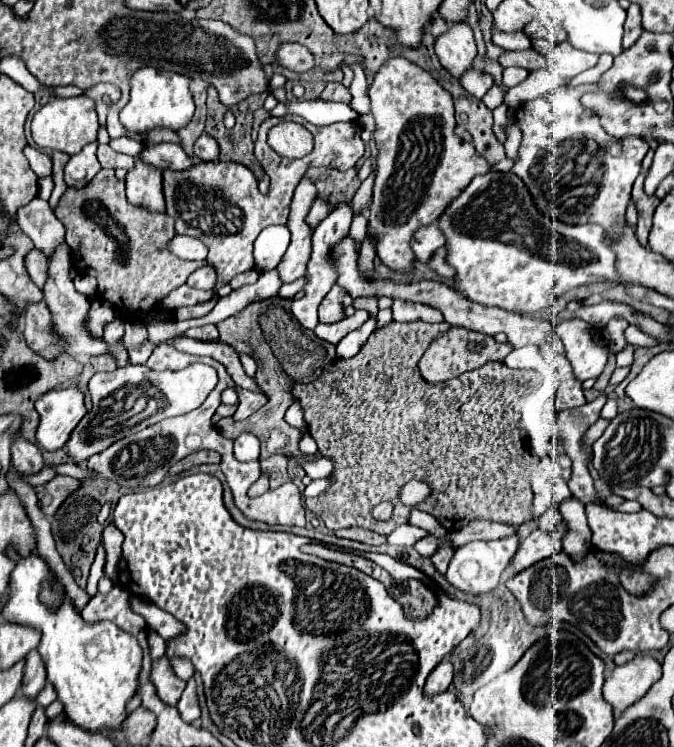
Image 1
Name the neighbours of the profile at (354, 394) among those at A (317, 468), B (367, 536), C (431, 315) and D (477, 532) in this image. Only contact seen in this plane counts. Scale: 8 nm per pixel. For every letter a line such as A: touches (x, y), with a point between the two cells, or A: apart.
A: touches (328, 457)
B: touches (361, 527)
C: touches (417, 320)
D: touches (483, 519)

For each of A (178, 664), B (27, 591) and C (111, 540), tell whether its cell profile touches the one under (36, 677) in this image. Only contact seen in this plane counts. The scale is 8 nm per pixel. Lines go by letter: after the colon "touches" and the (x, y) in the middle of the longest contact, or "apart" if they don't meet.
A: apart
B: touches (44, 664)
C: apart

